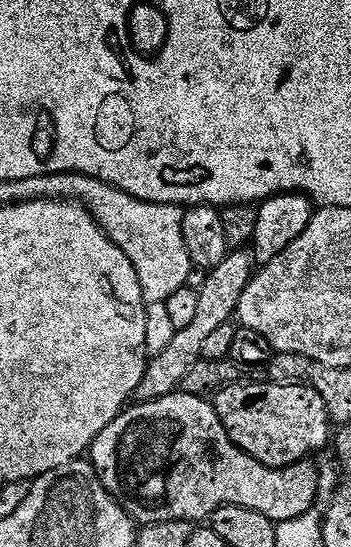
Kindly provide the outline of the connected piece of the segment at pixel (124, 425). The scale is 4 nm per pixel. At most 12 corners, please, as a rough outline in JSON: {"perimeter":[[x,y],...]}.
{"perimeter":[[197,394],[123,409],[88,459],[138,524],[250,502]]}

